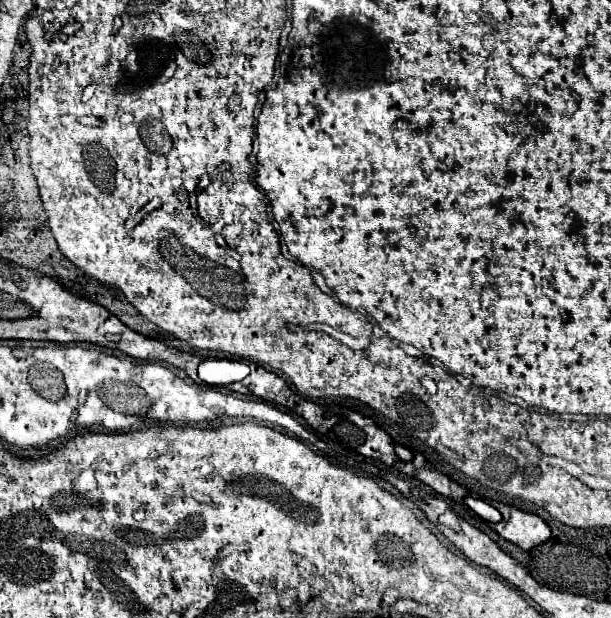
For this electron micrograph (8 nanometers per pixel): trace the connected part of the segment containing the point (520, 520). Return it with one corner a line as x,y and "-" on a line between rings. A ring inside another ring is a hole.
491,501
490,503
502,514
502,520
498,524
494,524
494,530
504,540
518,544
524,550
530,550
550,538
550,528
546,526
546,522
542,518
522,512
515,507
512,507
511,512
510,507
500,502

